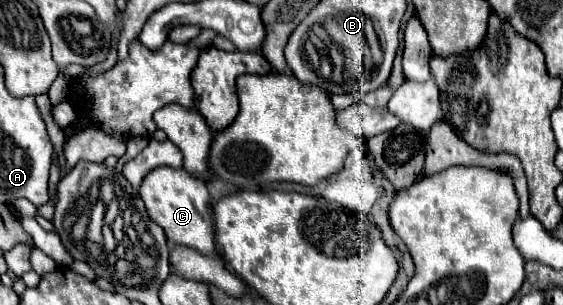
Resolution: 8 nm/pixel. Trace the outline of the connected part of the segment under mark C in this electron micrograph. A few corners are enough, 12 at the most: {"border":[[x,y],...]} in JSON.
{"border":[[160,167],[140,197],[170,241],[216,253],[204,181]]}

